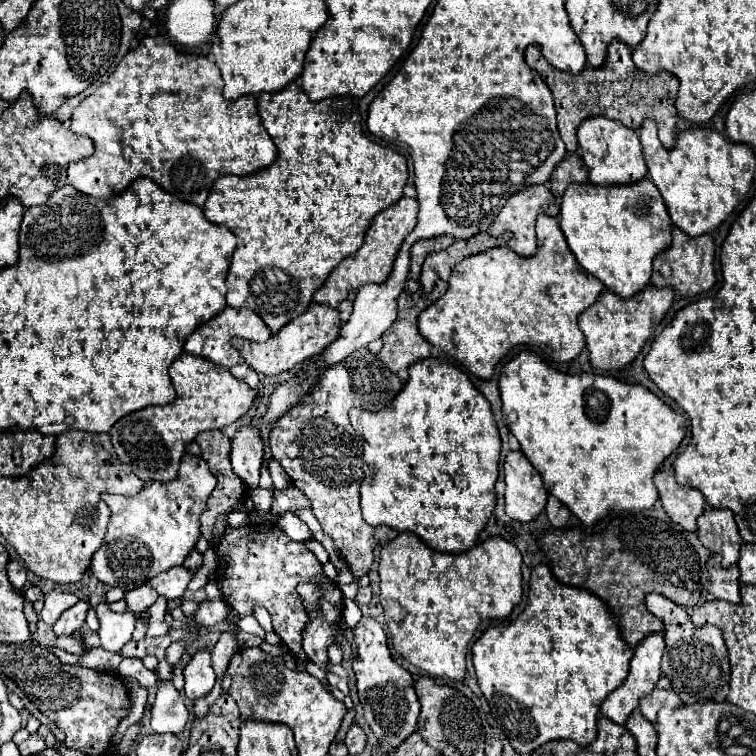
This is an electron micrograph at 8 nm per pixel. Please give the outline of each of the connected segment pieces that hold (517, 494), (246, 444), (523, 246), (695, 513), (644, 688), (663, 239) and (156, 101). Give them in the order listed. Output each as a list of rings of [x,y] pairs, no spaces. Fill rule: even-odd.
[[[511,451],[505,457],[505,511],[511,519],[527,523],[533,521],[547,503],[547,489],[539,471],[529,463],[521,451]]]
[[[245,425],[233,437],[231,465],[233,471],[243,479],[247,489],[259,485],[259,469],[263,463],[263,439],[257,427]]]
[[[545,185],[525,187],[519,195],[513,195],[511,201],[503,207],[503,211],[495,217],[491,225],[491,237],[501,237],[503,233],[511,233],[507,245],[519,253],[521,257],[531,257],[537,251],[535,237],[535,221],[545,203],[553,201],[553,193]]]
[[[659,471],[655,475],[655,485],[665,513],[687,531],[697,531],[697,517],[705,511],[705,497],[693,487],[679,485],[671,475]]]
[[[663,633],[649,635],[647,639],[643,639],[643,645],[637,645],[635,655],[631,659],[629,677],[625,679],[625,683],[621,687],[617,687],[611,695],[607,695],[607,699],[601,705],[601,713],[605,717],[609,717],[613,723],[619,723],[619,725],[625,725],[627,723],[629,715],[639,707],[639,699],[643,699],[645,695],[649,695],[655,689],[657,681],[659,681],[659,677],[661,677],[661,657],[663,657],[663,651],[665,651]]]
[[[649,179],[611,187],[571,185],[563,195],[559,215],[577,263],[623,299],[651,283],[653,259],[671,245],[671,219],[665,213],[659,189]]]
[[[145,37],[137,49],[127,53],[107,83],[73,111],[71,131],[91,137],[95,141],[95,153],[69,165],[69,183],[77,191],[97,199],[111,199],[125,191],[133,179],[149,177],[177,199],[203,207],[217,177],[243,177],[269,167],[277,159],[277,147],[261,125],[257,99],[243,95],[237,101],[227,101],[223,97],[219,67],[203,55],[179,51],[165,37]]]

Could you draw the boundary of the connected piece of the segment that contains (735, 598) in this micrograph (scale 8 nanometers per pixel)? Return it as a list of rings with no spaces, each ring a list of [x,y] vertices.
[[[711,555],[709,559],[709,593],[715,599],[729,601],[733,605],[741,603],[739,597],[739,567],[733,565],[729,569],[723,569],[719,565],[719,555]]]

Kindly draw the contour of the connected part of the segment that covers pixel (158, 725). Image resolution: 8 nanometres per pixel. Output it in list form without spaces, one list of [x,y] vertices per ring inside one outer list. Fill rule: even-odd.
[[[163,681],[157,689],[157,697],[151,709],[151,727],[155,733],[179,735],[185,729],[189,711],[183,703],[181,693],[171,681]]]

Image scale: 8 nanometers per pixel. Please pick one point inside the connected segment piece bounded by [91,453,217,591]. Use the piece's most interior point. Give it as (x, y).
(149, 533)

